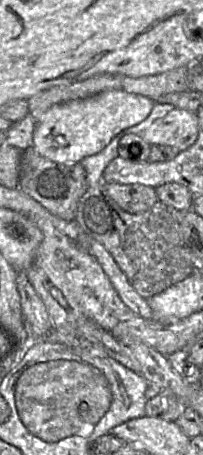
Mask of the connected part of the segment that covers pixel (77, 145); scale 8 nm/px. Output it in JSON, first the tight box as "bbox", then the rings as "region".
{"bbox":[33,90,154,164],"region":[[[109,90],[86,99],[50,107],[37,121],[33,147],[43,157],[61,164],[75,164],[103,150],[126,128],[135,126],[150,114],[154,101],[122,90]]]}

